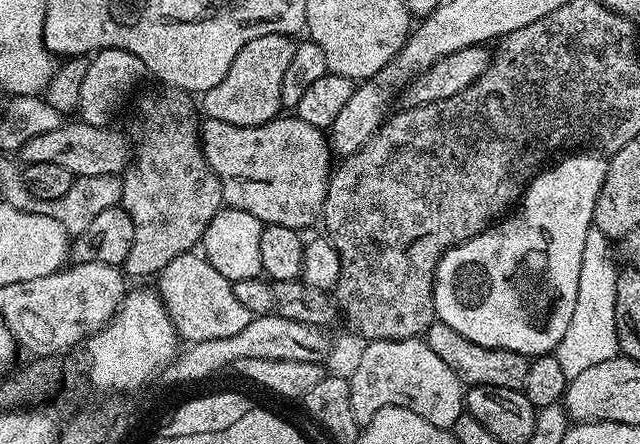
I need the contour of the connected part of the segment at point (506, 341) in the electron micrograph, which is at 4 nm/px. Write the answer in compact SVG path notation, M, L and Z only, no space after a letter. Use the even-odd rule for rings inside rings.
M575 151L559 160L548 164L530 181L527 185L527 192L523 194L514 212L488 225L483 232L473 235L468 241L454 245L452 249L445 251L445 255L437 263L435 286L433 287L433 303L437 320L453 327L453 331L458 331L460 335L465 335L465 339L470 339L473 343L481 343L481 347L517 351L528 359L546 357L554 354L555 348L561 343L573 319L573 307L577 304L577 279L581 279L581 259L585 255L585 239L593 227L594 207L602 184L605 183L608 158L594 151Z

